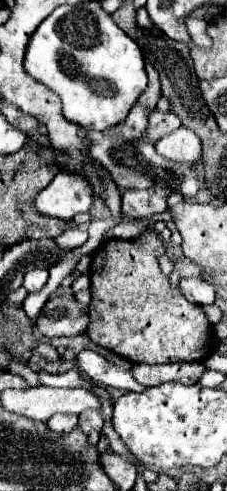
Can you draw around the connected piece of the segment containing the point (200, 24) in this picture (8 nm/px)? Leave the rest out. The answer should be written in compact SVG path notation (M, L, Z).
M186 17L186 29L188 35L192 37L194 45L198 47L210 47L210 37L206 35L206 21L204 19L194 19L194 17Z

